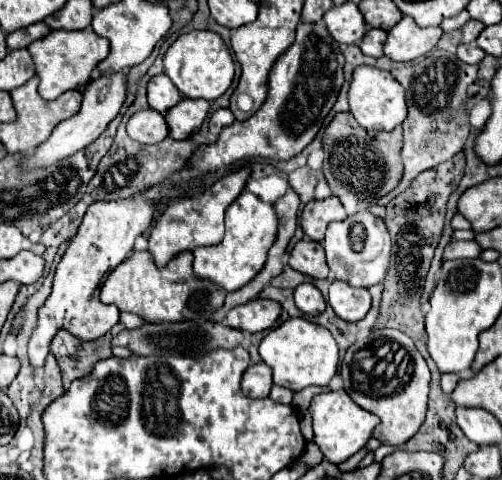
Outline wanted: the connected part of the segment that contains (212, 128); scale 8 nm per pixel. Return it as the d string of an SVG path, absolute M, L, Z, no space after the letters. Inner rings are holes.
M217 109L211 115L211 119L209 119L209 133L213 137L217 137L221 133L221 129L223 127L229 127L233 121L235 121L235 117L233 117L233 113L229 109Z

